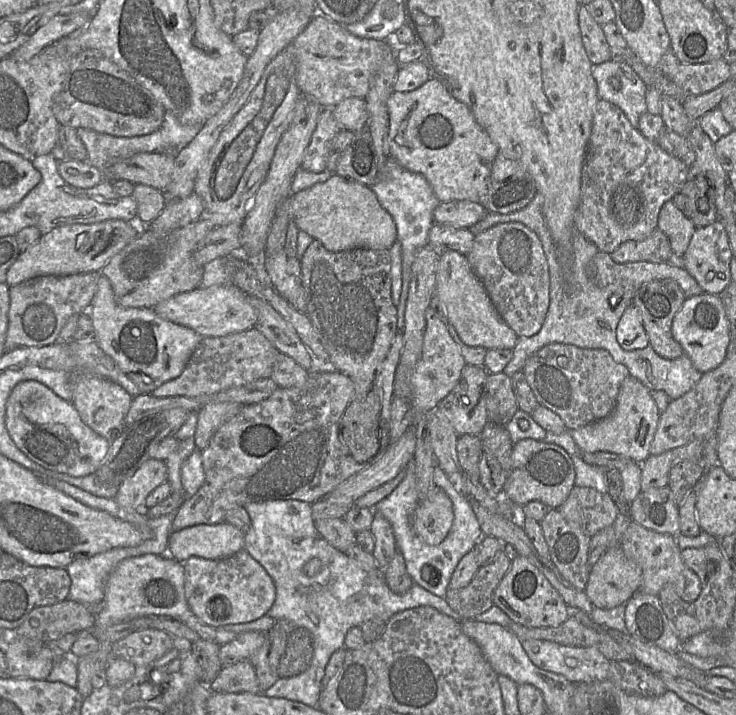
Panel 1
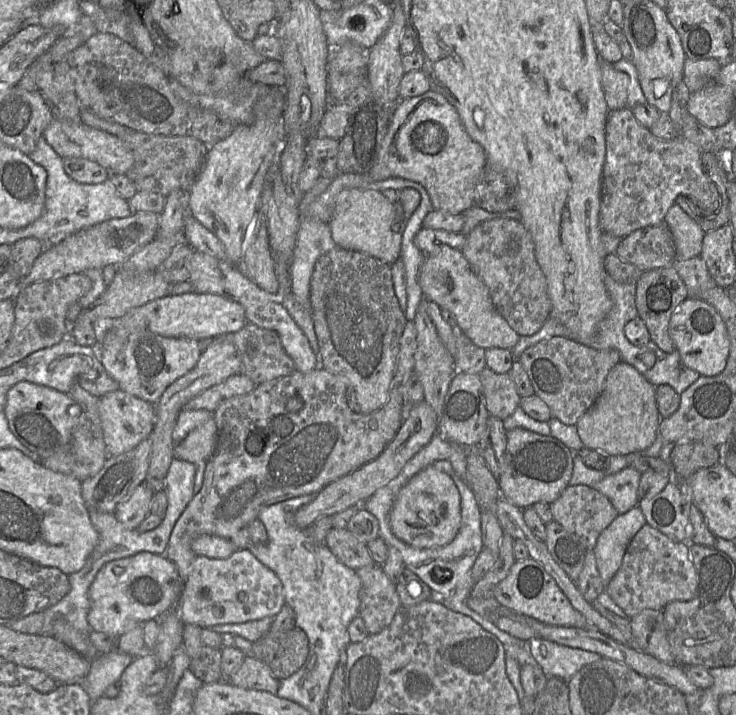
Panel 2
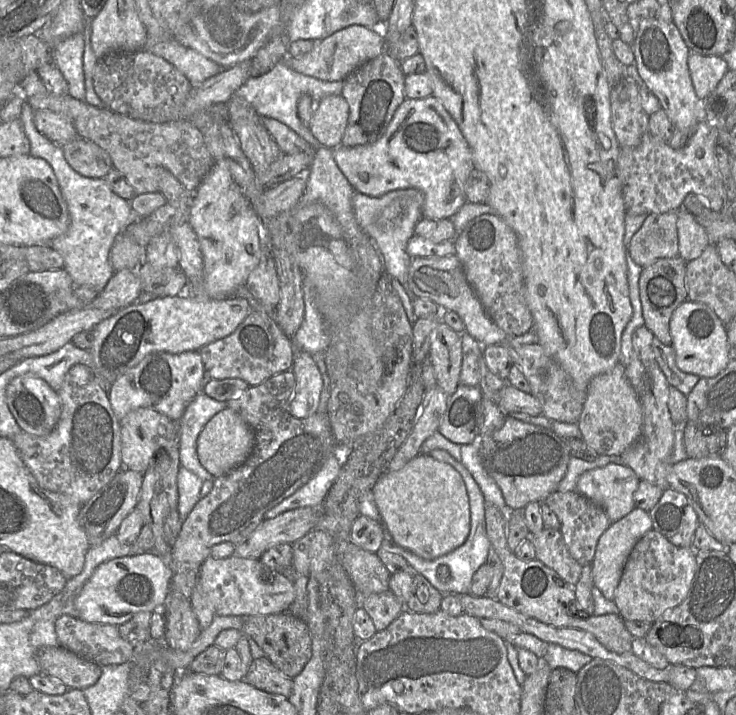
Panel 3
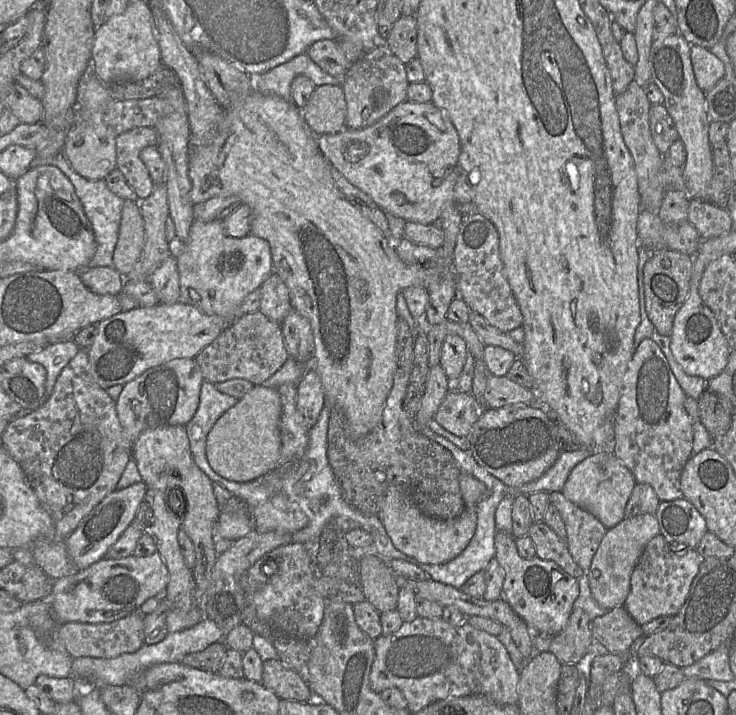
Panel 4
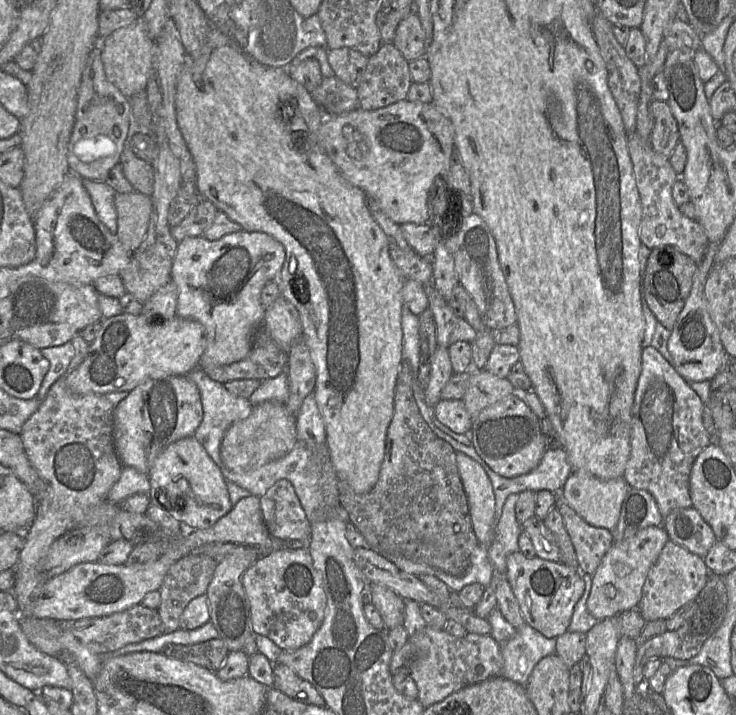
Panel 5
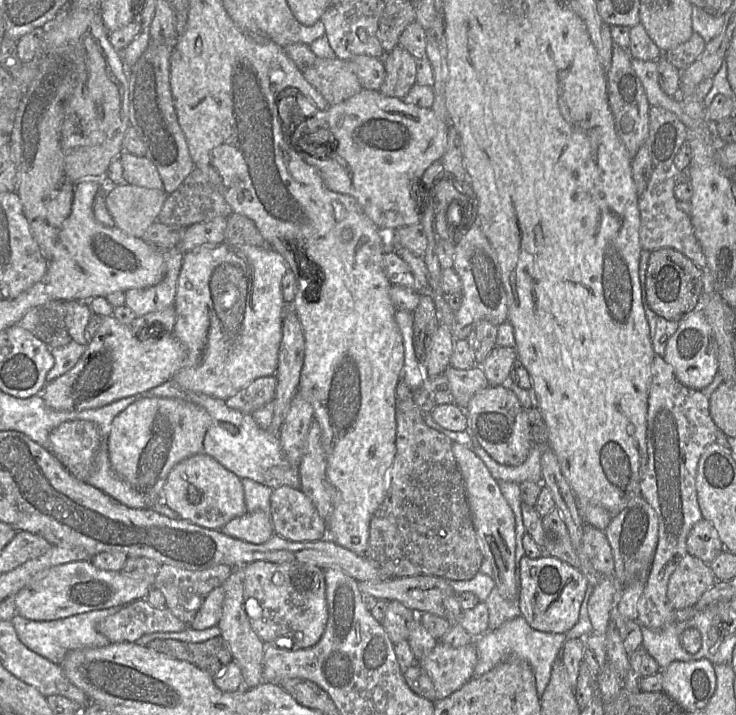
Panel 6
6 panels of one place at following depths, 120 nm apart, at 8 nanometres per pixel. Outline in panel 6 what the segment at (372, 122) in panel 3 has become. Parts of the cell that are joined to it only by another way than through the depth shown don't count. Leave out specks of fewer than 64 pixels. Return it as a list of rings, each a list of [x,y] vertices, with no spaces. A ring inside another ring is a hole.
[[[400,45],[382,58],[386,76],[379,92],[403,99],[416,84],[416,58]]]

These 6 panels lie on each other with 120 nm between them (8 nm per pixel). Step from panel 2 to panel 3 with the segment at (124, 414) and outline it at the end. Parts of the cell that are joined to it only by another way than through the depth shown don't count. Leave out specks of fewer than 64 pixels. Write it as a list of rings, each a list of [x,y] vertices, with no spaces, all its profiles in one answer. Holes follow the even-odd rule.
[[[149,408],[129,412],[120,420],[120,426],[122,464],[141,474],[178,433],[175,421]]]

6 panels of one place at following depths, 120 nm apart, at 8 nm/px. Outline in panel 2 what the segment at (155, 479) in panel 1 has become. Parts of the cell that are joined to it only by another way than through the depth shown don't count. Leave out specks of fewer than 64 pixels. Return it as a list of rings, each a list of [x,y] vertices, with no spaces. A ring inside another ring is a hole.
[[[145,484],[139,485],[134,492],[115,509],[117,520],[129,529],[137,529],[150,513],[154,492]]]

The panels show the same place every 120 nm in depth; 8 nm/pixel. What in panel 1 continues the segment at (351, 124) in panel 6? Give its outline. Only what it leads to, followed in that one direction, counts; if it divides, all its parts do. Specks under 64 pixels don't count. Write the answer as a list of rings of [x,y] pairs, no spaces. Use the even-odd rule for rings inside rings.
[[[430,77],[421,87],[409,92],[396,92],[388,99],[389,156],[404,169],[422,175],[432,187],[440,203],[466,200],[479,203],[486,195],[492,165],[499,154],[498,147],[476,122],[469,107],[454,98],[438,80]]]

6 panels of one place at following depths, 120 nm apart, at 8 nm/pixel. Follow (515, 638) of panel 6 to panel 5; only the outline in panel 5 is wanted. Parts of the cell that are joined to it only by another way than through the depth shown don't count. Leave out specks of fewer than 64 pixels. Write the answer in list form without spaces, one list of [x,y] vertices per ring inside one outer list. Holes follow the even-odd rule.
[[[527,623],[516,629],[515,635],[501,644],[502,677],[525,686],[536,664],[554,654],[556,639],[546,638]]]

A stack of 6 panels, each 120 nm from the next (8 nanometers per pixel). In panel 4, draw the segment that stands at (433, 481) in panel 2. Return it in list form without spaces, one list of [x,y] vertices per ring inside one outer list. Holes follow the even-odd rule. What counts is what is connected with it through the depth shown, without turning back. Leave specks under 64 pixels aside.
[[[390,485],[377,517],[399,551],[422,563],[442,564],[457,557],[474,536],[477,526],[475,508],[465,506],[461,515],[452,520],[433,518],[420,511],[408,487]]]

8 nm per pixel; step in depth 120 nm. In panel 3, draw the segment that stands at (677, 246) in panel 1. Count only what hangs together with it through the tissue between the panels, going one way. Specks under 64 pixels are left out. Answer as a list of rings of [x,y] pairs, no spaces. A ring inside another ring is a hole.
[[[684,208],[677,211],[678,256],[685,262],[697,259],[710,244],[705,228]]]

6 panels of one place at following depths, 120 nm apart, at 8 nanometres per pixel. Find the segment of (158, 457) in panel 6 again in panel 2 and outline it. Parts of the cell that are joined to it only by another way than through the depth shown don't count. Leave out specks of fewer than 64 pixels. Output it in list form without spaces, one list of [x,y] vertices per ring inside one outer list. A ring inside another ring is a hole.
[[[146,329],[130,334],[120,346],[102,346],[96,341],[96,357],[103,364],[106,372],[119,384],[119,389],[152,405],[159,402],[169,385],[196,366],[201,353],[198,340],[164,337]]]

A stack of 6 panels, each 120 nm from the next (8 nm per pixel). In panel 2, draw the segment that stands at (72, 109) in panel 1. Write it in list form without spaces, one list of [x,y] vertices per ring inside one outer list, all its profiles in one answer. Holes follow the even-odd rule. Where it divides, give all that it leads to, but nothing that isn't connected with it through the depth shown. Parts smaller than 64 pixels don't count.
[[[96,33],[62,60],[52,64],[47,72],[38,73],[37,86],[45,101],[51,105],[57,104],[63,94],[71,92],[76,95],[82,110],[91,111],[103,119],[147,134],[194,137],[207,146],[213,146],[227,138],[239,125],[213,109],[182,98],[173,89],[173,80],[160,68],[145,58],[132,44],[109,33]]]

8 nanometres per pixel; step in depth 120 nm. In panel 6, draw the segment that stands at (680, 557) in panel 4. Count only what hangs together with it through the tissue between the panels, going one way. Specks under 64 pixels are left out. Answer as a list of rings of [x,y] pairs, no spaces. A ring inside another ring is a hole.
[[[687,554],[670,576],[667,598],[675,611],[693,607],[716,581],[708,564]]]

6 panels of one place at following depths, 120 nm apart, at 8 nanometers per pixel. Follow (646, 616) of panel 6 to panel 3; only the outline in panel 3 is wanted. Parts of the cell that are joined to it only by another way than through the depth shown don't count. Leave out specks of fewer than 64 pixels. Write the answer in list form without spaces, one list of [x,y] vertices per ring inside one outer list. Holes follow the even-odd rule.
[[[645,326],[637,328],[632,335],[633,353],[630,363],[625,366],[625,375],[638,397],[642,409],[642,426],[639,438],[624,453],[622,453],[620,457],[622,459],[622,465],[630,467],[640,480],[646,480],[665,490],[666,488],[669,488],[667,475],[671,467],[671,464],[669,463],[669,455],[674,446],[675,428],[667,405],[670,385],[653,357],[650,348],[653,338],[654,335]]]

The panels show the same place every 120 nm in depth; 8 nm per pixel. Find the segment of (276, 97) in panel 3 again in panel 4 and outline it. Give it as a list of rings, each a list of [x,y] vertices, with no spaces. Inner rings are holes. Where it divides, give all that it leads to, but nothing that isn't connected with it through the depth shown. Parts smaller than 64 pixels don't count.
[[[302,53],[263,74],[252,76],[253,90],[291,101],[291,83],[299,75],[311,79],[316,87],[341,85],[336,77],[325,72],[306,53]]]

